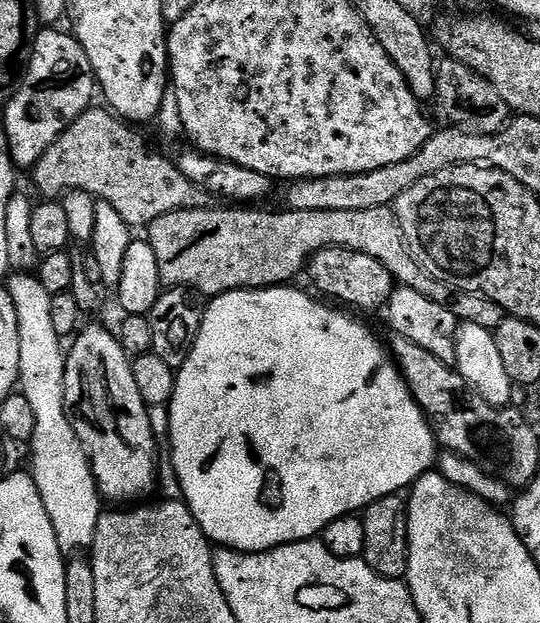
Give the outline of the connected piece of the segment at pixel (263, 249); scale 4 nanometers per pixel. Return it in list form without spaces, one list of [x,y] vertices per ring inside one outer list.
[[[390,206],[364,208],[362,212],[301,212],[290,208],[283,208],[283,211],[247,210],[251,208],[215,209],[169,212],[165,216],[157,216],[157,220],[153,220],[150,226],[146,227],[145,238],[151,243],[153,253],[157,256],[157,268],[161,268],[164,287],[188,286],[190,290],[200,290],[205,296],[218,296],[234,290],[264,290],[266,286],[291,284],[296,281],[294,278],[298,274],[302,275],[306,271],[307,264],[314,254],[330,246],[336,246],[349,248],[353,252],[365,252],[365,256],[373,256],[373,260],[381,260],[381,264],[389,268],[398,285],[413,288],[421,292],[421,296],[429,296],[429,300],[437,300],[437,304],[447,306],[455,313],[460,323],[472,322],[477,324],[477,328],[494,332],[505,317],[501,304],[489,300],[484,294],[474,294],[464,290],[455,290],[453,293],[452,287],[447,283],[434,278],[417,261],[407,246],[401,224]]]

